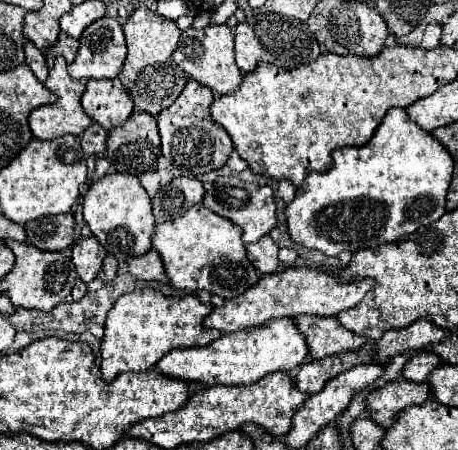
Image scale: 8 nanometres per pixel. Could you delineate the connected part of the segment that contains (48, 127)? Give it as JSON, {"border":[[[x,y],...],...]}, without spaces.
{"border":[[[57,57],[55,59],[55,65],[53,69],[49,71],[49,77],[45,81],[45,85],[57,95],[57,101],[51,103],[51,105],[43,105],[39,109],[33,109],[31,115],[29,115],[29,127],[31,127],[31,133],[37,137],[37,139],[57,139],[57,137],[63,137],[63,135],[81,135],[93,121],[91,117],[83,111],[79,99],[85,91],[85,79],[83,81],[73,81],[69,75],[67,75],[67,63],[63,57]]]}

